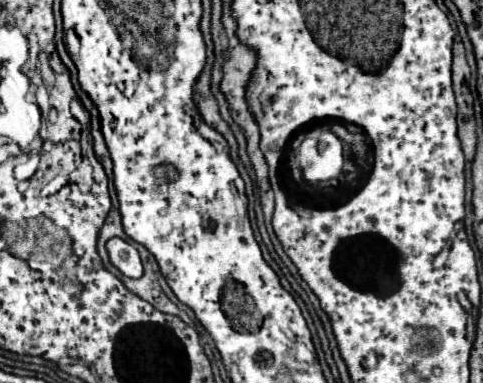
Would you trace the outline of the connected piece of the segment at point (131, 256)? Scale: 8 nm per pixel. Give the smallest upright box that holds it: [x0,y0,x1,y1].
[107,238,143,278]

